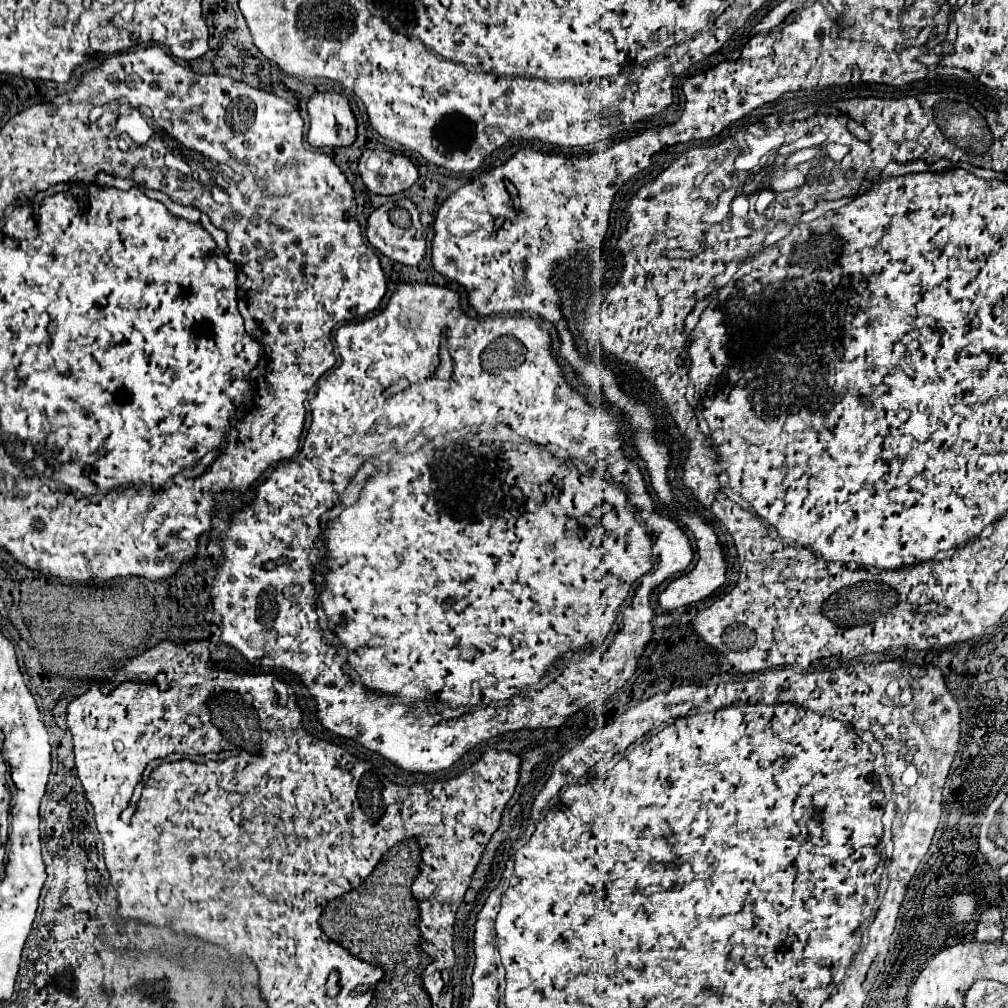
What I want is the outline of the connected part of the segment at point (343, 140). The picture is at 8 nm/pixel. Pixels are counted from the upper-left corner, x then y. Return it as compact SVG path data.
M317 93L309 101L309 135L313 147L349 147L357 139L357 121L347 97L339 93Z

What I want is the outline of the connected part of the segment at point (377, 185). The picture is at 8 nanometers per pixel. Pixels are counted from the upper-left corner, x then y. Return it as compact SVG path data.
M365 151L359 161L359 175L371 193L397 195L417 181L417 167L405 155Z

